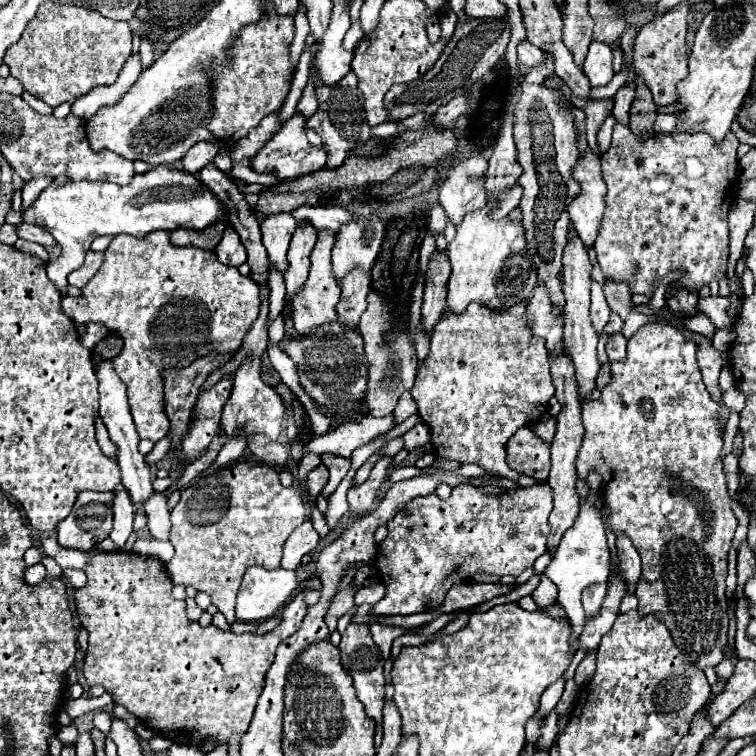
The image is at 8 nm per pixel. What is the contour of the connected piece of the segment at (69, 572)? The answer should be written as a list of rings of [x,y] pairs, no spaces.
[[[64,569],[62,577],[64,577],[64,581],[66,581],[66,583],[70,583],[70,585],[72,585],[72,587],[76,587],[76,589],[86,585],[86,575],[84,575],[84,571],[82,571],[82,569]]]

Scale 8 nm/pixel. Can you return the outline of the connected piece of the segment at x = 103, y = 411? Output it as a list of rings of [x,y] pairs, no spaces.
[[[104,361],[104,363],[98,365],[96,377],[100,381],[100,389],[98,389],[100,391],[100,409],[98,409],[98,413],[104,419],[106,427],[108,427],[108,435],[110,435],[112,443],[118,449],[116,451],[116,461],[118,461],[120,471],[122,471],[122,485],[128,489],[128,493],[130,493],[134,503],[142,503],[154,493],[154,489],[152,489],[152,473],[150,473],[150,465],[144,461],[144,455],[140,455],[140,451],[138,451],[140,437],[138,437],[136,425],[132,421],[132,415],[130,415],[124,383],[116,377],[110,361]]]

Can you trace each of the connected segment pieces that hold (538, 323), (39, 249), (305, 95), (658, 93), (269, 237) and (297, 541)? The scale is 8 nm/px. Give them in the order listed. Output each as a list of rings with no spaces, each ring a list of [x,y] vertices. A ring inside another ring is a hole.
[[[538,285],[534,295],[530,297],[528,321],[532,325],[532,333],[546,339],[546,347],[548,347],[550,355],[558,355],[562,349],[562,343],[564,343],[564,339],[562,339],[564,315],[552,317],[552,305],[548,305],[548,291],[544,289],[544,285]]]
[[[19,238],[16,241],[14,247],[24,253],[34,254],[45,262],[48,262],[49,260],[49,255],[46,249],[37,243],[26,241]]]
[[[310,75],[310,77],[308,77],[308,83],[306,83],[304,91],[302,91],[302,97],[300,97],[300,101],[298,101],[298,109],[296,109],[296,111],[308,119],[310,115],[316,113],[318,105],[320,105],[320,103],[318,103],[318,97],[316,97],[316,83],[312,81],[312,75]]]
[[[682,1],[664,17],[654,19],[648,25],[644,25],[636,37],[636,45],[634,45],[636,75],[644,77],[646,85],[650,87],[650,91],[654,95],[656,107],[674,105],[678,99],[676,85],[680,79],[688,77],[688,55],[690,55],[690,51],[686,47],[686,35],[688,35],[686,15],[688,15],[688,1]]]
[[[292,213],[268,215],[260,223],[262,243],[268,251],[270,261],[280,269],[280,273],[284,273],[284,269],[286,269],[286,253],[288,253],[292,233],[296,231],[296,225],[298,225],[298,221],[292,217]]]
[[[306,521],[304,525],[300,525],[284,543],[284,551],[282,551],[282,567],[288,567],[290,571],[294,571],[300,563],[302,557],[306,553],[312,553],[318,545],[320,537],[316,533],[316,529],[312,527],[310,521]]]

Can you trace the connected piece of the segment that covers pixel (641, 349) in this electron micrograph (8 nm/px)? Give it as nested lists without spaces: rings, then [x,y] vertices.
[[[648,323],[632,339],[628,339],[628,357],[624,361],[614,361],[610,365],[612,379],[602,389],[600,399],[584,401],[584,405],[582,405],[582,421],[584,421],[586,433],[582,437],[580,449],[578,449],[576,469],[578,469],[578,475],[584,479],[588,477],[590,467],[596,469],[604,477],[602,493],[604,493],[606,503],[610,507],[610,515],[606,521],[616,535],[626,533],[642,557],[642,575],[636,585],[636,591],[634,591],[634,595],[638,597],[638,613],[640,615],[654,613],[656,617],[660,617],[664,621],[664,625],[670,629],[672,639],[676,641],[678,649],[684,651],[684,657],[694,661],[700,669],[706,669],[708,665],[718,665],[724,657],[722,649],[726,645],[726,635],[728,635],[728,613],[726,613],[728,601],[724,595],[726,593],[726,573],[728,573],[728,551],[730,551],[730,543],[732,543],[738,521],[730,509],[730,497],[728,497],[726,477],[724,477],[722,459],[720,459],[720,451],[724,445],[722,443],[722,429],[718,427],[718,419],[716,419],[720,415],[722,421],[726,421],[730,409],[720,407],[706,391],[706,385],[702,383],[702,373],[700,373],[700,367],[696,361],[696,351],[698,351],[698,345],[694,339],[686,339],[680,329],[664,325],[664,323]]]

